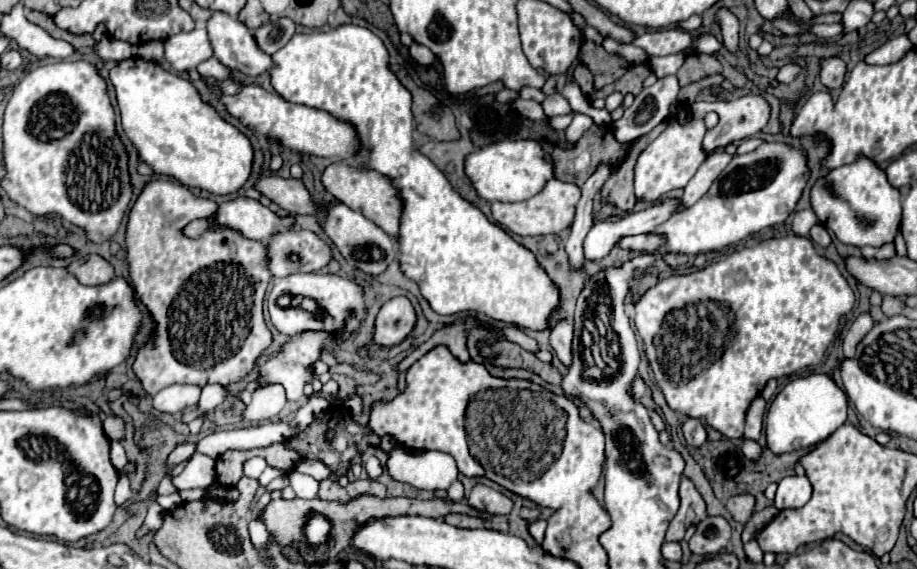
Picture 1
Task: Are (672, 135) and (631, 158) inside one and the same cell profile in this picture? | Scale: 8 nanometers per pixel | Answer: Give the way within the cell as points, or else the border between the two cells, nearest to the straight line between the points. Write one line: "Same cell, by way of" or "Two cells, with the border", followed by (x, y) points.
Two cells, with the border (638, 200), (634, 191), (634, 167), (637, 163), (637, 158), (667, 126), (674, 124), (675, 121)

